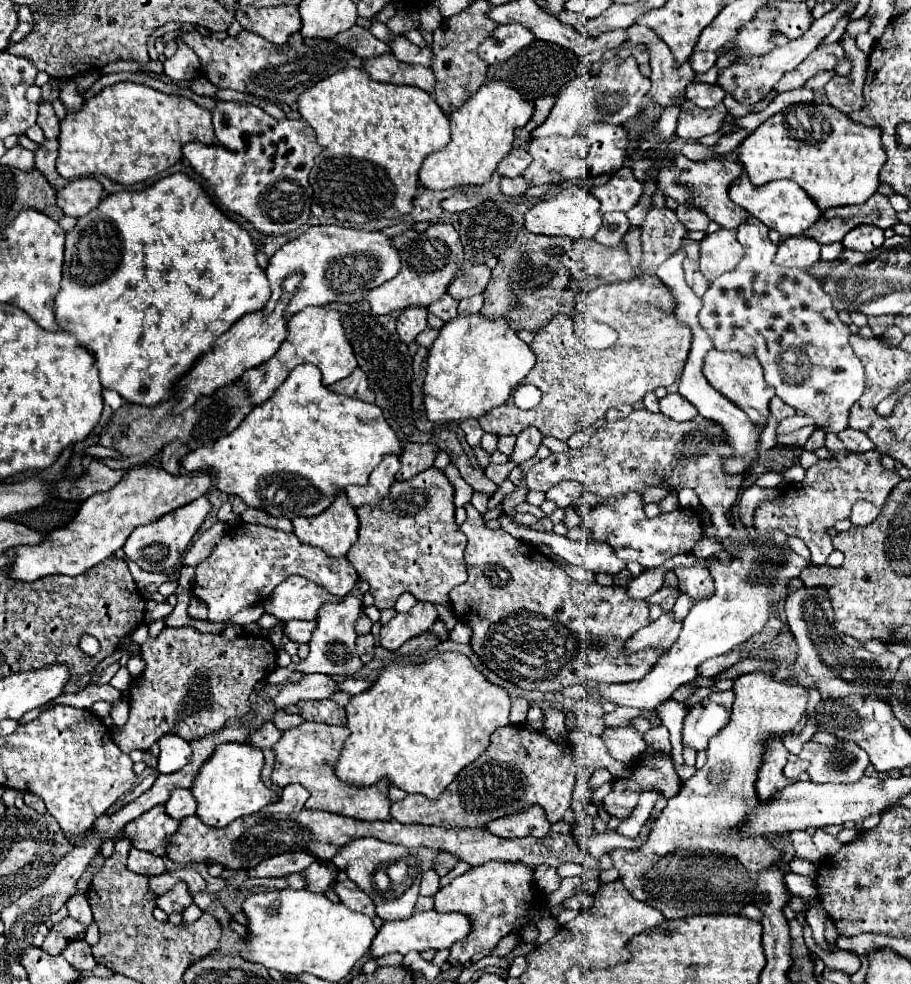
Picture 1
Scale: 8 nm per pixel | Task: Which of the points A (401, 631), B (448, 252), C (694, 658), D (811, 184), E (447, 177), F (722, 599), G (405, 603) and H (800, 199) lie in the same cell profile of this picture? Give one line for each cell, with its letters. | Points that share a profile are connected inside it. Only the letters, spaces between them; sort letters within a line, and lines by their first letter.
A
B
C F
D
E
G
H

